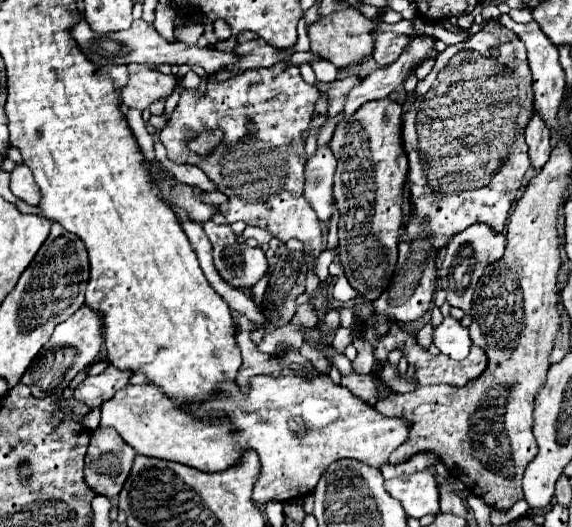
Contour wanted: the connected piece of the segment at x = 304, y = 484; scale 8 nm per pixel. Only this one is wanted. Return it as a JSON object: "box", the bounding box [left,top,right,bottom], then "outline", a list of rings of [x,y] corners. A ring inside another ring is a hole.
{"box":[101,373,409,505],"outline":[[[289,373],[285,377],[259,375],[247,383],[247,389],[249,393],[245,397],[245,393],[239,389],[235,381],[217,385],[215,393],[209,397],[209,401],[205,399],[203,407],[199,409],[201,415],[191,419],[191,415],[183,411],[177,405],[177,401],[167,397],[161,391],[161,387],[153,383],[127,385],[125,389],[117,391],[111,401],[101,405],[101,427],[117,429],[119,435],[125,439],[125,443],[129,443],[139,455],[183,463],[205,473],[225,471],[237,465],[245,451],[255,451],[259,455],[261,471],[255,481],[251,499],[257,505],[265,505],[269,501],[279,501],[279,503],[297,501],[297,497],[313,493],[321,473],[333,461],[339,461],[339,459],[357,459],[371,467],[381,467],[383,463],[387,463],[387,457],[391,455],[391,451],[395,451],[409,437],[407,421],[377,413],[377,409],[369,407],[365,401],[361,401],[359,397],[353,397],[349,389],[335,385],[329,375],[313,375],[313,377],[295,375],[295,373]],[[295,417],[303,421],[303,433],[287,425],[287,421]]]}

